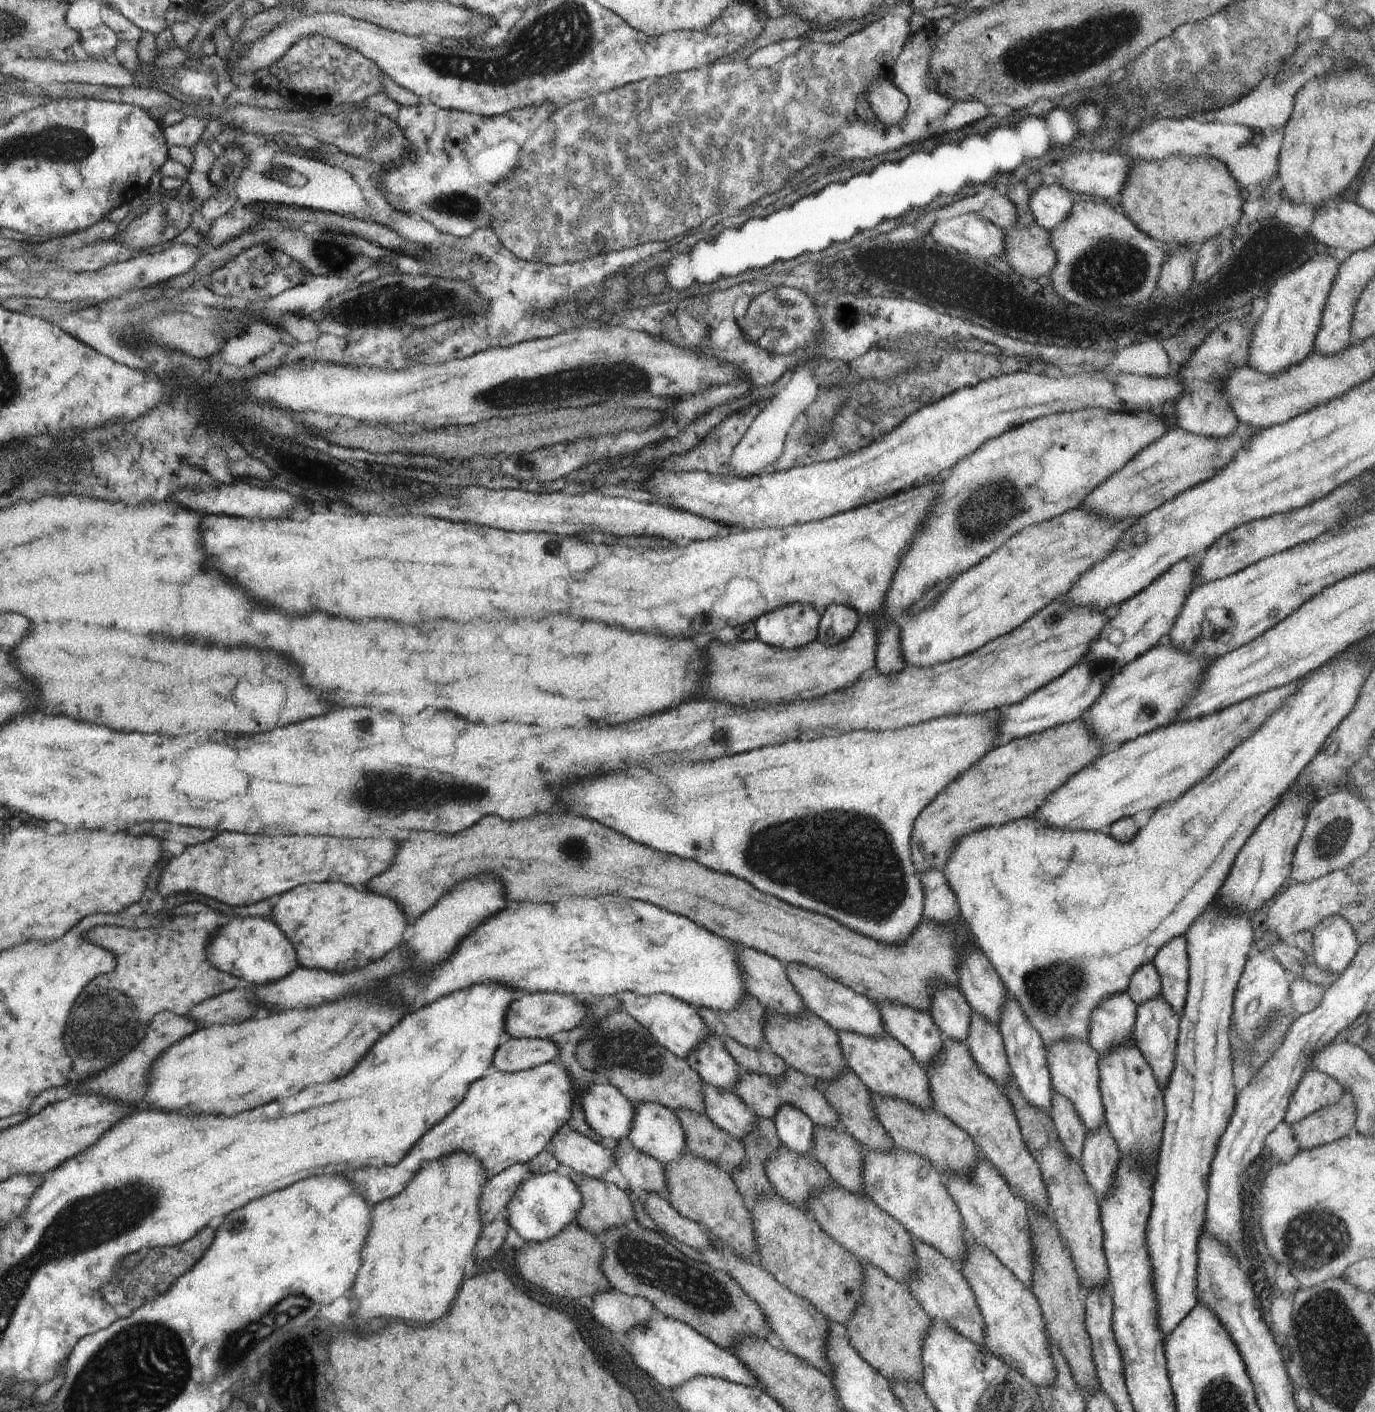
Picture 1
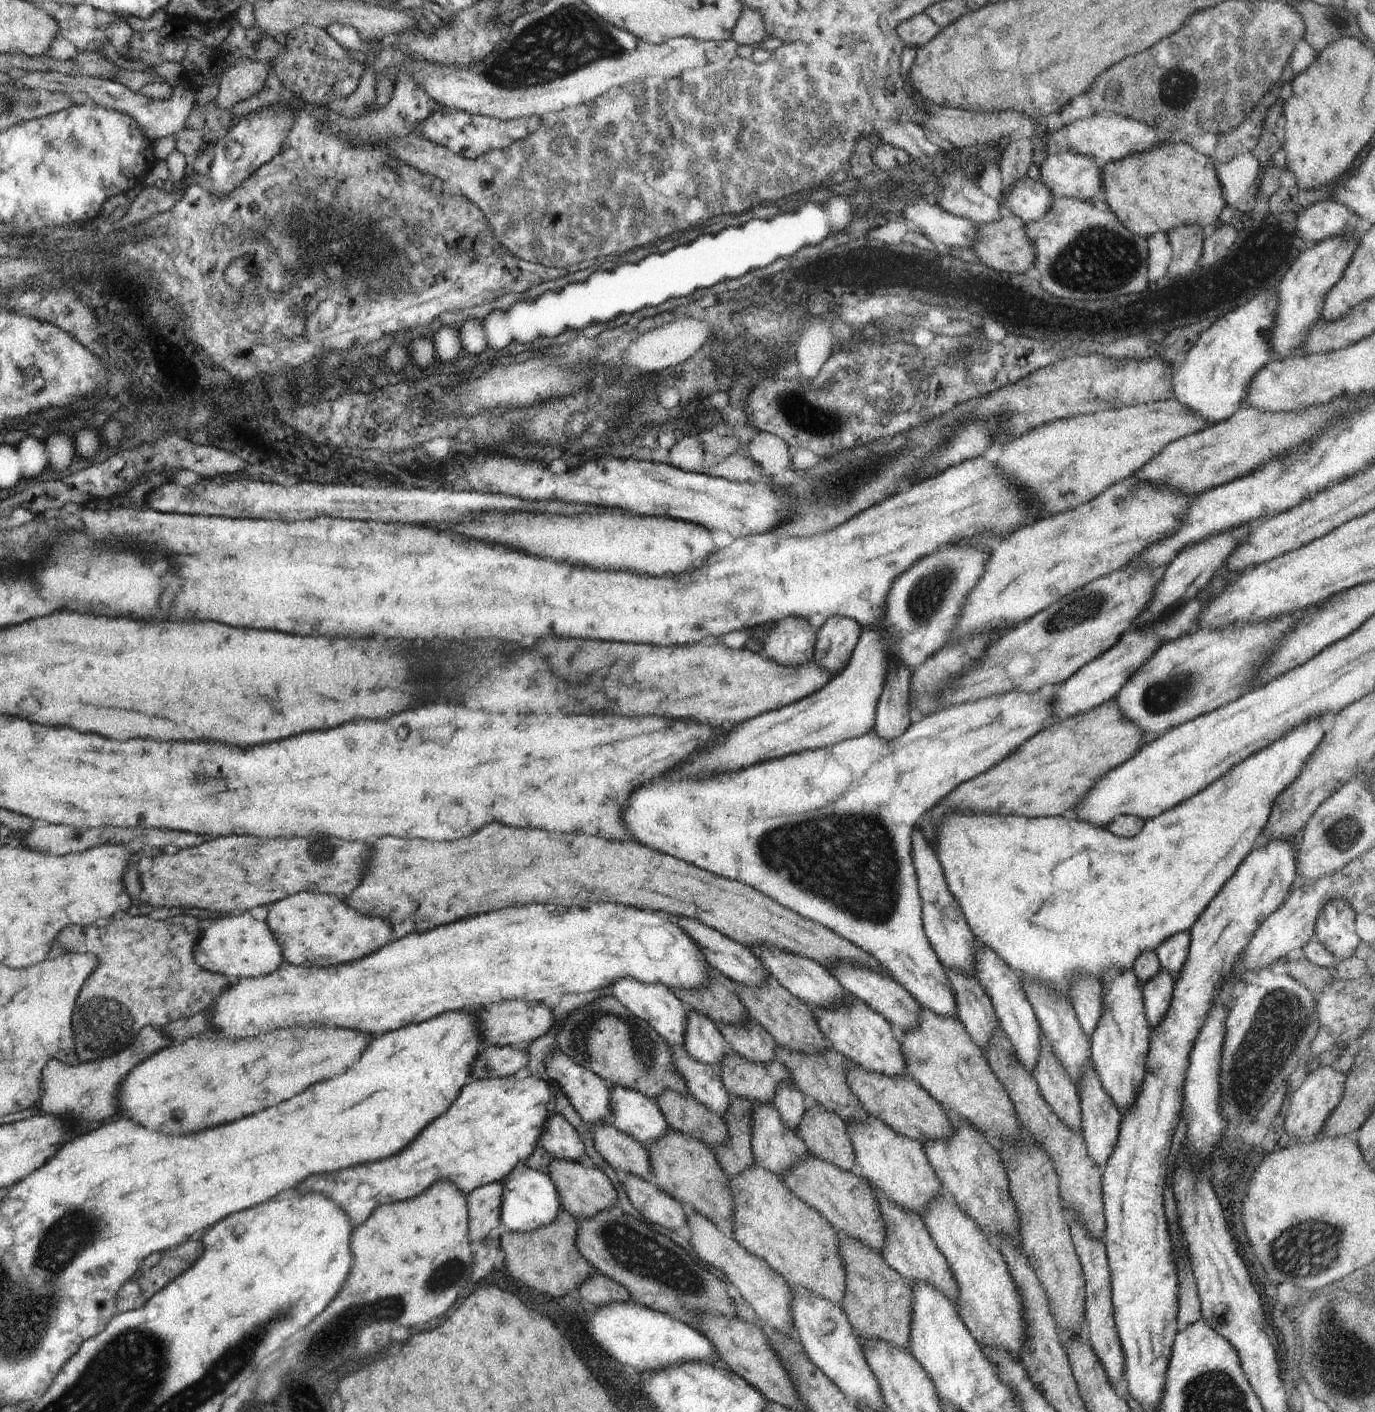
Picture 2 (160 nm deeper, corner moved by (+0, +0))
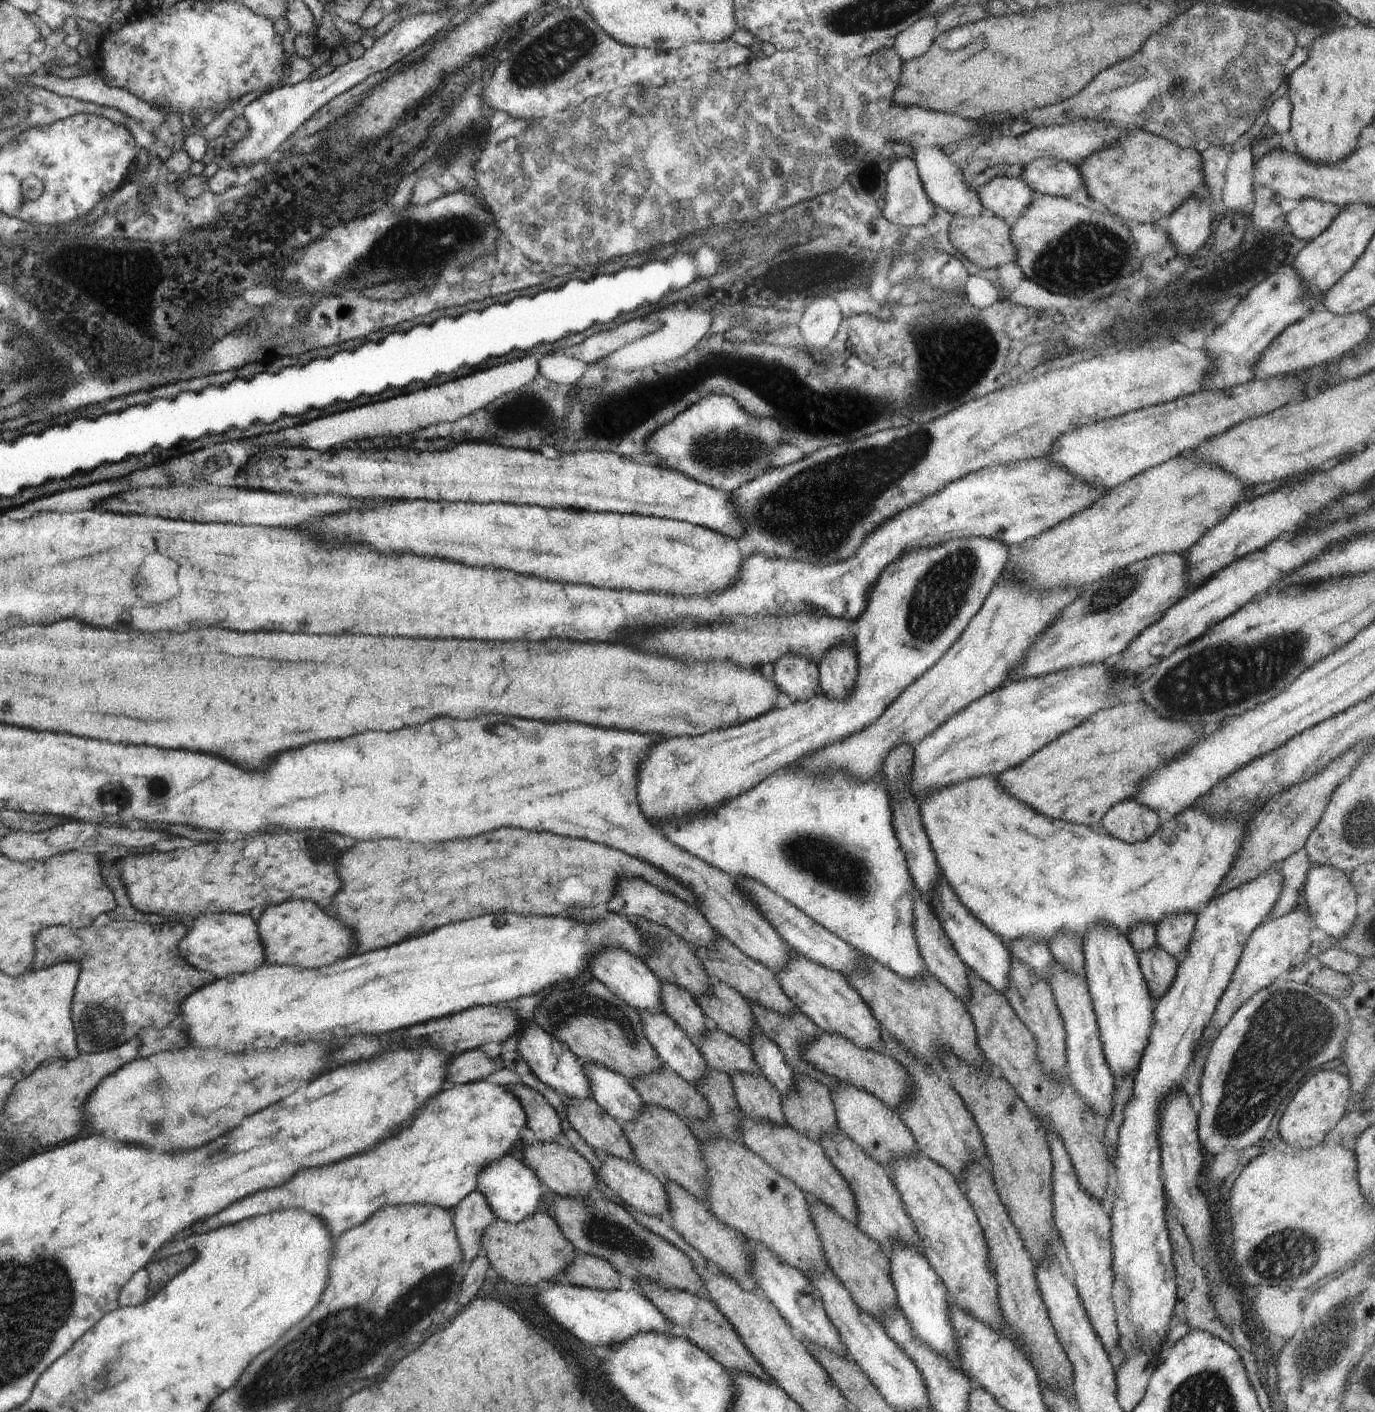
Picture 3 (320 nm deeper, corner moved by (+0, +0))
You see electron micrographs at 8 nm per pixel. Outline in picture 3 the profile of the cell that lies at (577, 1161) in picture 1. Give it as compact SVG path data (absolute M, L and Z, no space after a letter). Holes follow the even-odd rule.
M524 1083L507 1084L507 1089L519 1099L526 1113L525 1126L534 1132L537 1142L555 1141L562 1132L561 1120L548 1101Z

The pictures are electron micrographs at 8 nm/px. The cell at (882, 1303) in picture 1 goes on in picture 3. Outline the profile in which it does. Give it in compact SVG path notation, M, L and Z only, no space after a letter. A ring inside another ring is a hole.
M805 1193L812 1222L818 1231L828 1266L838 1277L842 1286L848 1289L853 1301L864 1312L871 1314L881 1324L883 1312L888 1307L896 1307L897 1292L891 1279L888 1253L877 1242L862 1232L853 1222L842 1218L825 1202Z

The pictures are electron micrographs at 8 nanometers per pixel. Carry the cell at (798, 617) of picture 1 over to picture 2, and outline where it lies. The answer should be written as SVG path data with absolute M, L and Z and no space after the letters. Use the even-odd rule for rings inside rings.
M786 617L772 624L771 630L762 638L766 658L772 659L787 667L797 667L812 660L817 639L817 629L810 625L807 619Z

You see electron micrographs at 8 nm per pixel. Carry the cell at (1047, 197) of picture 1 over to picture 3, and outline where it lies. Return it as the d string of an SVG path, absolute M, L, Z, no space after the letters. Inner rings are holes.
M994 177L977 191L984 210L988 209L1004 220L1006 218L1017 218L1019 214L1022 214L1035 193L1020 177Z

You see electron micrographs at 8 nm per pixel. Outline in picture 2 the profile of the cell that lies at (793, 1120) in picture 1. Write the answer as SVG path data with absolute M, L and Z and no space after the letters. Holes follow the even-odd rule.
M788 1081L777 1084L774 1100L772 1100L781 1119L793 1130L797 1130L802 1115L808 1105L808 1099L803 1092Z

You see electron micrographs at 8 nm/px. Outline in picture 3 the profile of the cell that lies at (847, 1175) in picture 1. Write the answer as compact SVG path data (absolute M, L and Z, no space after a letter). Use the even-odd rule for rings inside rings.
M793 1072L793 1074L791 1089L788 1094L781 1097L781 1107L785 1122L805 1134L810 1140L818 1142L822 1135L838 1129L837 1114L830 1088L811 1076L796 1072Z

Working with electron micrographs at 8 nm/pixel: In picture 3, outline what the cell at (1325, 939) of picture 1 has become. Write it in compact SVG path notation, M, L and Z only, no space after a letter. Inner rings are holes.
M1312 865L1303 886L1304 896L1308 904L1308 912L1315 928L1320 928L1328 936L1342 938L1356 920L1357 892L1351 883L1349 873L1328 865Z

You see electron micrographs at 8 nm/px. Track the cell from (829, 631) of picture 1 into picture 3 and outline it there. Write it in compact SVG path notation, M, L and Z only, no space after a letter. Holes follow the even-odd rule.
M835 647L819 662L820 692L831 699L845 699L857 679L857 655L851 647Z

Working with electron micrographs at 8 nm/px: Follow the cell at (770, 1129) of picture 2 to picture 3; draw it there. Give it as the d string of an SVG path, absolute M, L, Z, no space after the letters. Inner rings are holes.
M736 1071L731 1078L739 1108L755 1121L788 1125L781 1107L781 1094L762 1072Z

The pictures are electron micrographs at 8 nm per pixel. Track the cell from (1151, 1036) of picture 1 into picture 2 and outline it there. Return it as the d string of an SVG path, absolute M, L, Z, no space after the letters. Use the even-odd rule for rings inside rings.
M1161 966L1161 969L1143 984L1145 1015L1151 1032L1170 1008L1174 983L1173 976Z

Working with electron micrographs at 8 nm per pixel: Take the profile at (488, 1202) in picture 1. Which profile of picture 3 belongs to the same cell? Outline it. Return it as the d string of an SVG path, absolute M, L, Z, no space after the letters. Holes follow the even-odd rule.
M477 1190L467 1194L452 1210L453 1223L463 1259L471 1263L481 1253L484 1229L496 1220L486 1197Z

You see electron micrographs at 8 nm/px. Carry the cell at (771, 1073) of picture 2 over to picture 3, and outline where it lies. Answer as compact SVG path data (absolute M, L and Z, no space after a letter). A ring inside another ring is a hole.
M713 1025L694 1042L709 1068L725 1072L728 1076L736 1071L760 1073L749 1046Z

